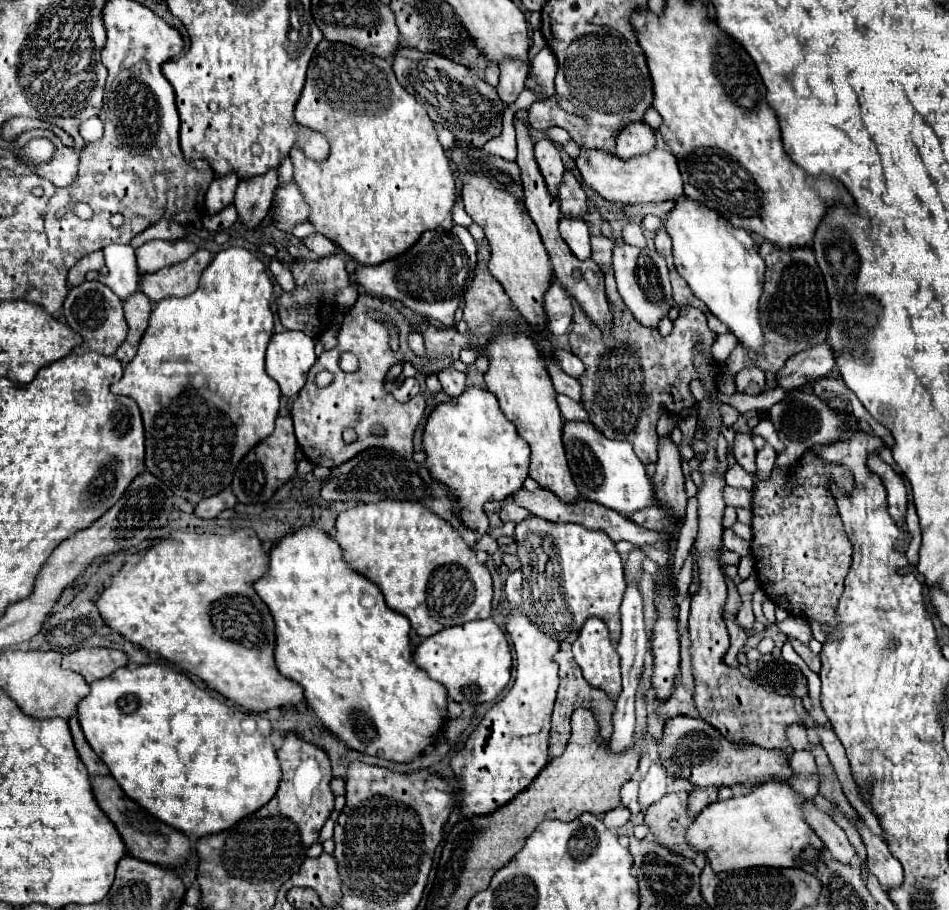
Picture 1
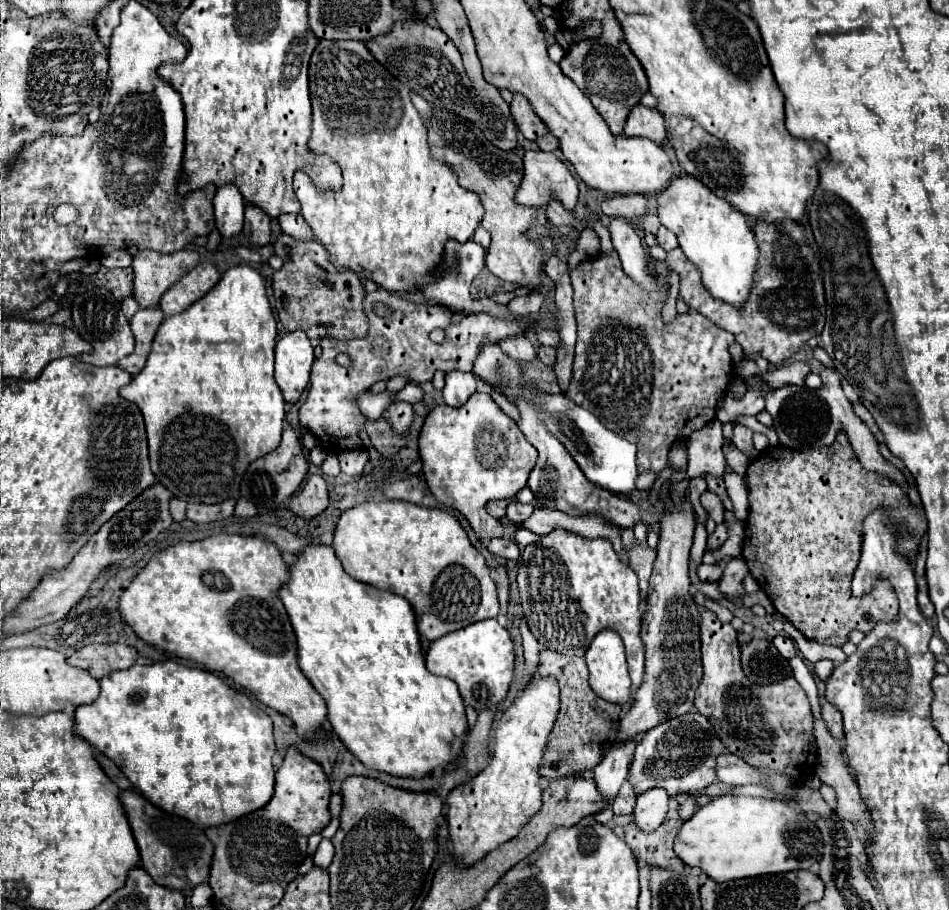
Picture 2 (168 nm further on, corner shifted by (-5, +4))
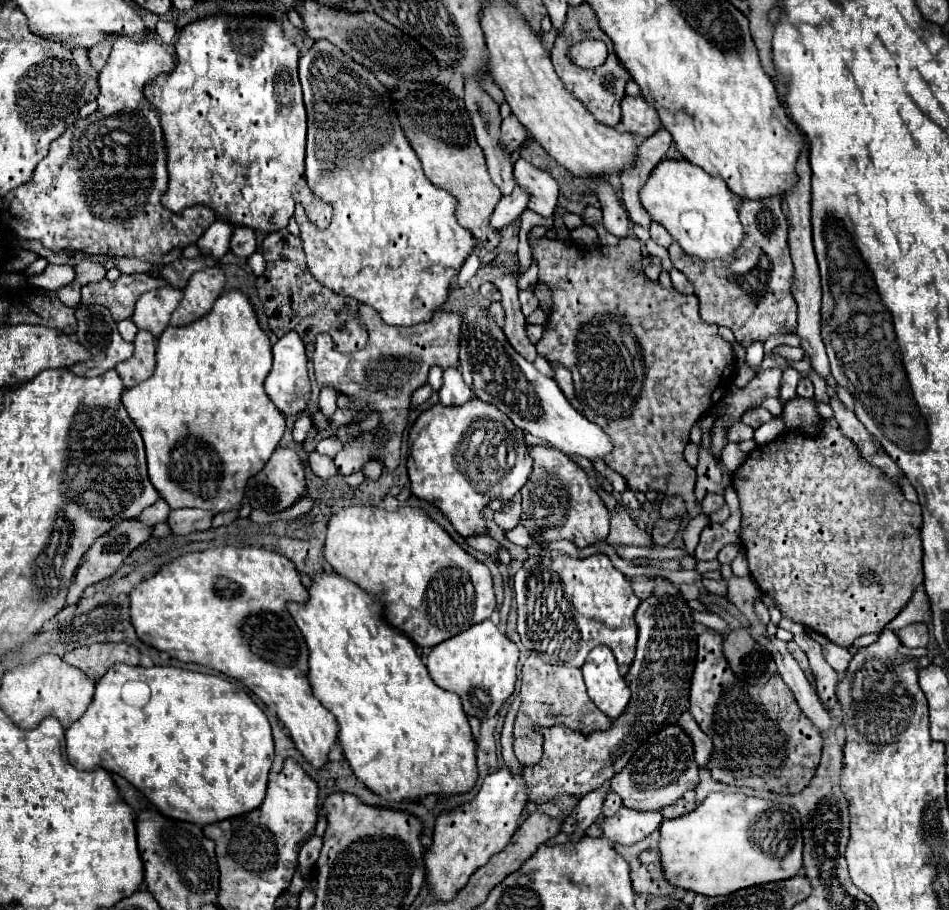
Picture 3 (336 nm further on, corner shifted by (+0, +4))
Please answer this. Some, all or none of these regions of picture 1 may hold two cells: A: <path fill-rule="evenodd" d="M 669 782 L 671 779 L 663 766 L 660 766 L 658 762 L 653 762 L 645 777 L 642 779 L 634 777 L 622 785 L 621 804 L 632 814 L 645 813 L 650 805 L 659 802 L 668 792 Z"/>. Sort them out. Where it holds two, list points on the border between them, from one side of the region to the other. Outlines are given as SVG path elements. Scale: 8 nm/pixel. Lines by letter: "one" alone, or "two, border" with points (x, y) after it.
A: two, border (639, 779), (637, 800), (641, 811)

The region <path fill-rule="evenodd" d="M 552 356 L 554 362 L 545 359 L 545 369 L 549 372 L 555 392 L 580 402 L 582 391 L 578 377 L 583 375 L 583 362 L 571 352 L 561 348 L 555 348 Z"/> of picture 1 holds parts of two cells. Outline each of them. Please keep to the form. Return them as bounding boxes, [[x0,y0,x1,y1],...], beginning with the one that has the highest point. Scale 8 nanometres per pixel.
[[552,348,583,378],[545,359,581,402]]

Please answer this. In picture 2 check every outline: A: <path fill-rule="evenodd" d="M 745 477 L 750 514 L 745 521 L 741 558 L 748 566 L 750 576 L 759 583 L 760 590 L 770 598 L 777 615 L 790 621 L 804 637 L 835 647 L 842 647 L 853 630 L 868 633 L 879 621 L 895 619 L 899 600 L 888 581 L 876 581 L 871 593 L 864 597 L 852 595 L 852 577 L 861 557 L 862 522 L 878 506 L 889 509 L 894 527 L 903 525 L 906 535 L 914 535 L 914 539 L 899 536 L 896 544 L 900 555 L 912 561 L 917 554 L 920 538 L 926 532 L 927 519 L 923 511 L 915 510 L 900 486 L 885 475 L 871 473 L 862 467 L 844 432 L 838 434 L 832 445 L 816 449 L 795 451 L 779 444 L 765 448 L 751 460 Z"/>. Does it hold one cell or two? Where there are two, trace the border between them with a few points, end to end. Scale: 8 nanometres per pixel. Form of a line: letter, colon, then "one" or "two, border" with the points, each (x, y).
A: one

